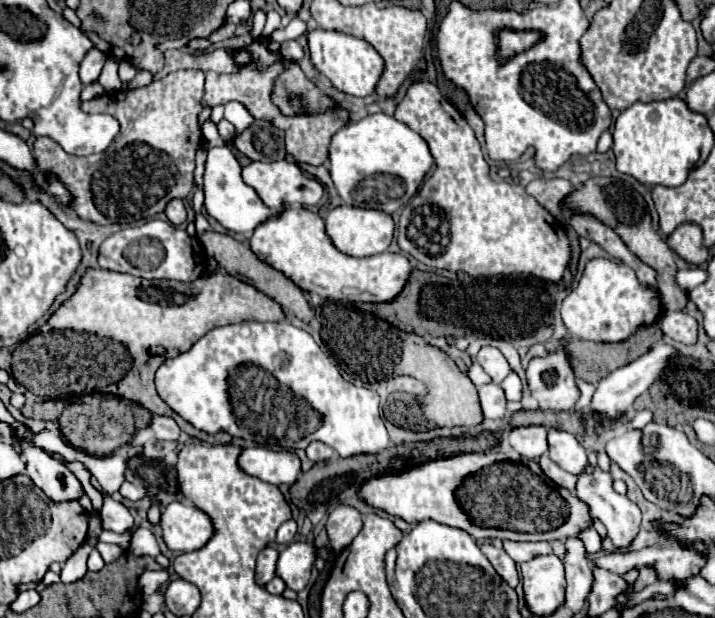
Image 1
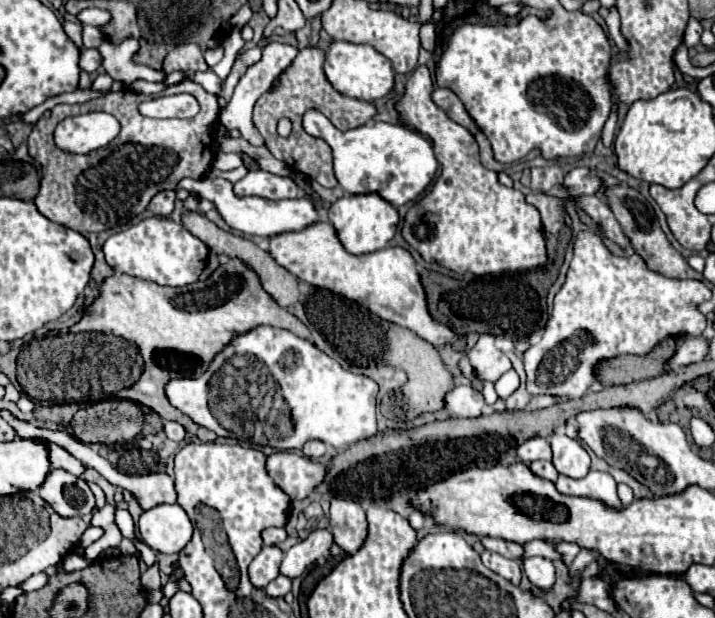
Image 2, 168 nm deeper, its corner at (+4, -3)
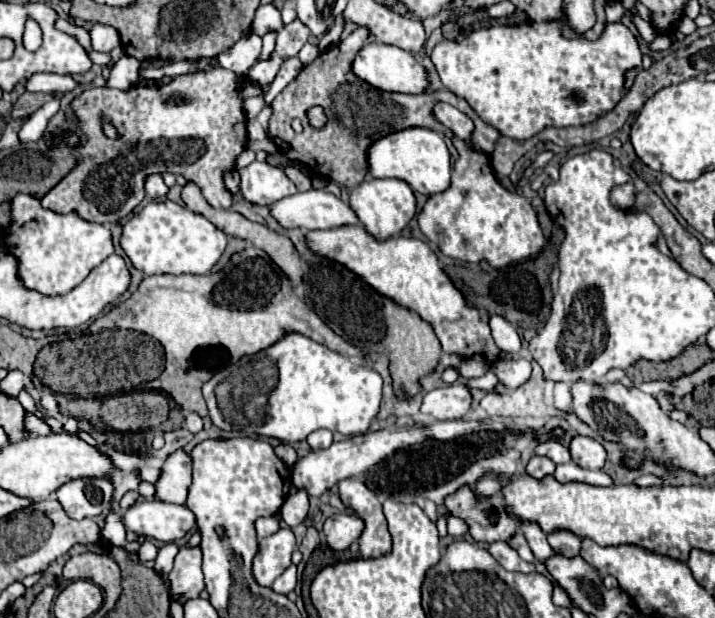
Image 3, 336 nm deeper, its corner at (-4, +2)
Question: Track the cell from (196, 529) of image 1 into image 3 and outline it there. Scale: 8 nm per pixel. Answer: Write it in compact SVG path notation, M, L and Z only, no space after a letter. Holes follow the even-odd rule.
M160 500L130 506L124 512L122 520L124 526L132 532L158 540L162 544L180 542L196 526L194 512L188 506L166 504Z

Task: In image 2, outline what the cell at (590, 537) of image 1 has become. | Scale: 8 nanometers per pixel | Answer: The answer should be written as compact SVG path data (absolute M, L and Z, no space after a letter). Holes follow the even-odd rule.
M558 543L556 551L562 555L562 561L566 565L570 565L574 561L574 557L580 553L580 547L576 543Z

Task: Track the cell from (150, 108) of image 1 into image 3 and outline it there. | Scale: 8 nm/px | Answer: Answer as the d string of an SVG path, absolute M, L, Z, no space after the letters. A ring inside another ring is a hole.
M216 68L202 74L188 74L176 76L167 85L158 86L132 86L128 90L116 88L88 88L78 94L70 102L70 110L74 114L72 122L78 122L78 134L82 134L82 146L74 146L70 150L76 158L76 166L40 200L42 208L70 214L78 212L84 220L104 224L104 222L120 222L126 218L146 196L144 184L150 174L174 174L184 176L188 182L194 182L210 206L214 208L230 208L232 196L224 190L222 174L232 170L234 158L246 148L246 116L242 110L242 84L236 80L234 72ZM182 94L190 102L182 106L166 104L166 96ZM100 122L110 122L116 128L118 138L110 138L104 134Z

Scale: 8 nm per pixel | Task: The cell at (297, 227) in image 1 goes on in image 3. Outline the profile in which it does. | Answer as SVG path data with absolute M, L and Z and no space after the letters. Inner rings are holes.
M354 224L330 230L312 230L306 234L306 246L316 256L338 262L354 272L380 296L390 298L398 306L416 312L424 322L434 328L444 352L456 352L464 358L480 358L486 364L492 364L498 358L506 358L506 354L496 348L490 336L490 326L480 320L480 312L476 308L466 306L464 296L444 274L436 254L426 242L404 236L376 242L360 224Z

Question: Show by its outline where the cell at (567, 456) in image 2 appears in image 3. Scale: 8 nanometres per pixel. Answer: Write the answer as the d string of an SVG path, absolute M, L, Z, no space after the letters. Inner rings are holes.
M574 436L570 440L570 454L578 466L590 470L602 468L606 460L606 450L602 448L602 444L588 436Z

